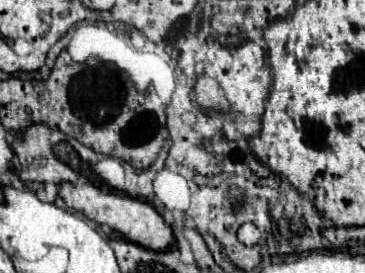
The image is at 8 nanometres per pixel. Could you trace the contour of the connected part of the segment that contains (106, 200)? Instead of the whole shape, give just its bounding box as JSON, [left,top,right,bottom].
[58,181,174,251]

